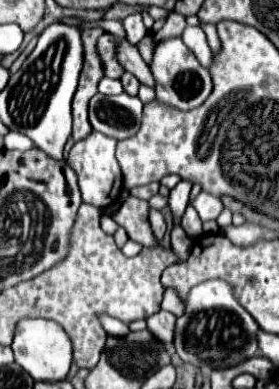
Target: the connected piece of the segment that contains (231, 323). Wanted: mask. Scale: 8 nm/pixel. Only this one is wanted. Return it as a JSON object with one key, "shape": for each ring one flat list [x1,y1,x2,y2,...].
{"shape":[[211,279,199,283,189,291,183,305,185,305,185,313,177,317,175,339,173,339,177,355,183,361,197,367,209,365,211,369,225,369,253,355,259,355,259,347,255,339,259,325,239,305,239,301,233,295,233,287,227,281]]}

